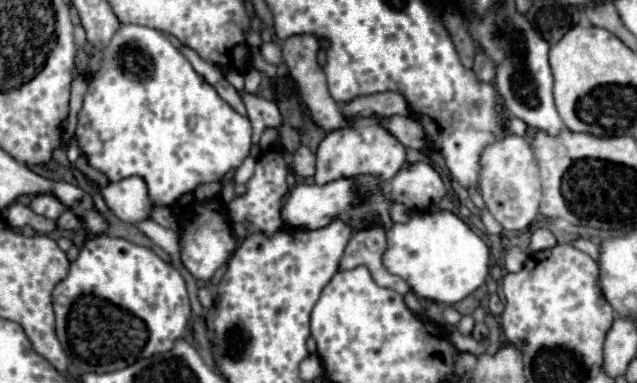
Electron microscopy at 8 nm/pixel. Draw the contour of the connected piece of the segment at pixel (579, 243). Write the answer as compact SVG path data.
M576 238L576 240L572 240L572 246L586 252L590 258L598 258L598 246L588 238Z

